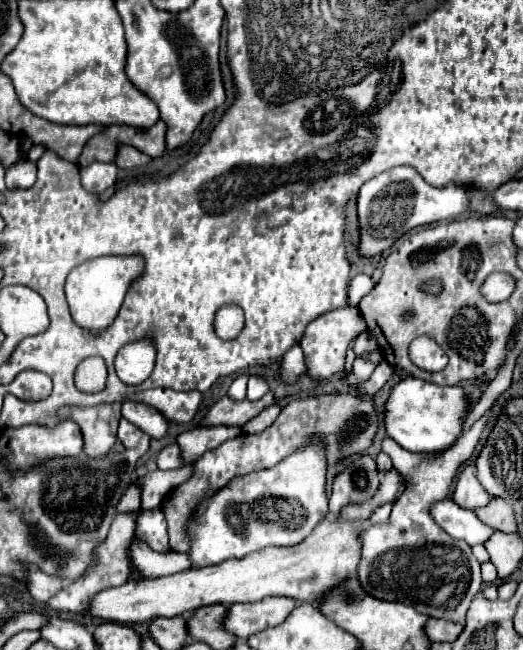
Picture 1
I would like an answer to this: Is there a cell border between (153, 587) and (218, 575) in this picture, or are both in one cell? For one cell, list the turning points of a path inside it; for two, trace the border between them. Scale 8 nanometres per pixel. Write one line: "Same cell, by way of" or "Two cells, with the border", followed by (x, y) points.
Same cell, by way of (202, 589)

